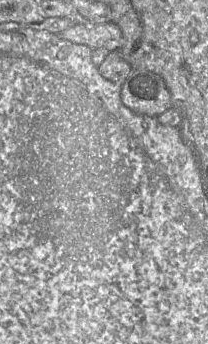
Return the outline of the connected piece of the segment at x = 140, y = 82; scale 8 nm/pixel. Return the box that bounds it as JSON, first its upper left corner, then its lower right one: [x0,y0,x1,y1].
[121,69,173,117]

